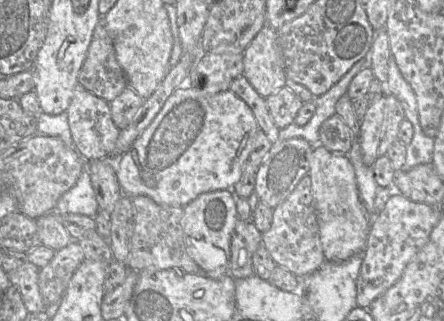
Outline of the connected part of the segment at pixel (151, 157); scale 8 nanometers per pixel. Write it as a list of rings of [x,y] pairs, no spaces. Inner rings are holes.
[[[193,87],[177,88],[131,148],[115,162],[115,174],[122,193],[130,198],[147,196],[159,205],[183,208],[203,193],[233,187],[253,149],[258,129],[250,107],[232,91],[209,95]]]

